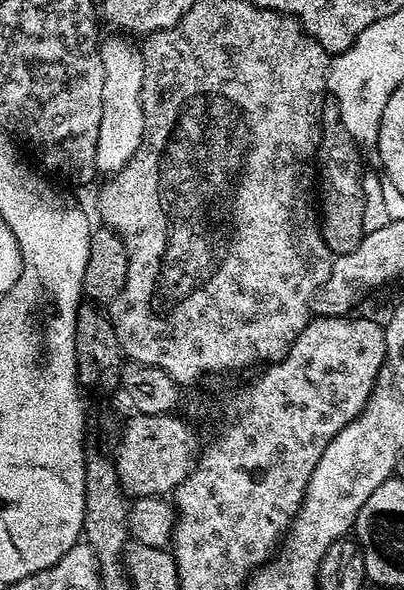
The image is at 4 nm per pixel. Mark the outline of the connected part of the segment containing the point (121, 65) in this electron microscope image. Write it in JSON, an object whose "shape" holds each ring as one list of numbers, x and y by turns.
{"shape":[[108,39,99,44,100,60,104,70,102,85,102,121,98,129,96,150,97,172,120,171,134,157,144,132,144,114,140,104,142,81,144,80,144,56,124,39]]}

